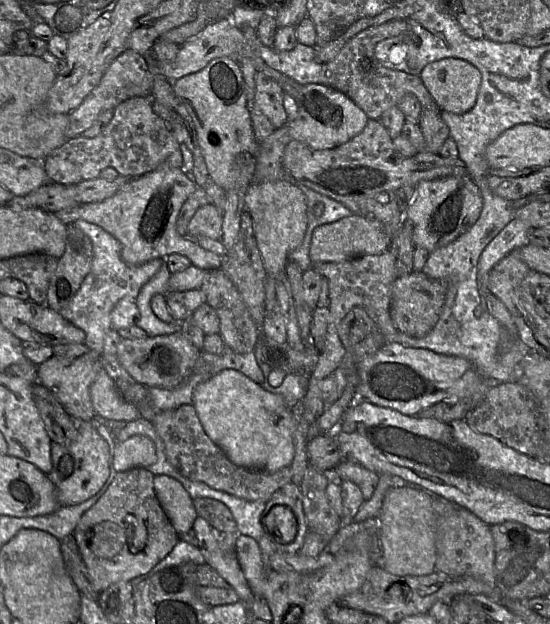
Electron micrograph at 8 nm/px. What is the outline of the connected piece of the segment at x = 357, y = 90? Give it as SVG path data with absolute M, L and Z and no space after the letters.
M396 19L390 20L378 26L372 25L349 39L343 48L339 51L337 56L330 62L326 63L328 69L326 75L329 79L328 86L348 96L360 109L364 111L368 119L379 120L383 112L393 106L397 106L398 101L406 94L415 95L420 102L422 109L438 108L418 75L387 68L383 66L375 57L375 47L380 41L390 37L398 36L401 33L405 32L407 28L408 23L406 20Z

